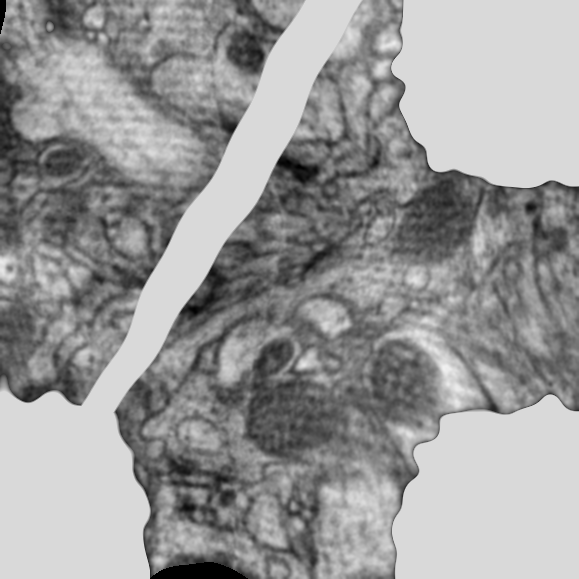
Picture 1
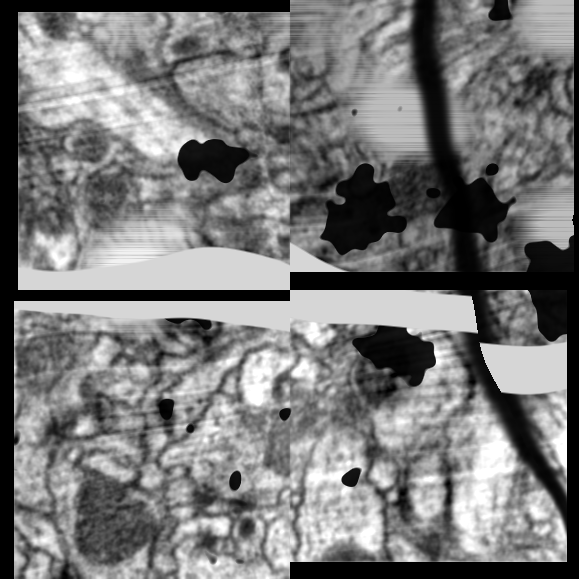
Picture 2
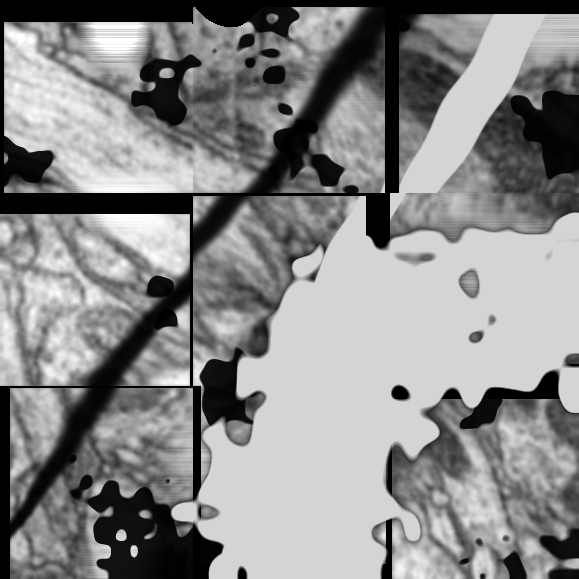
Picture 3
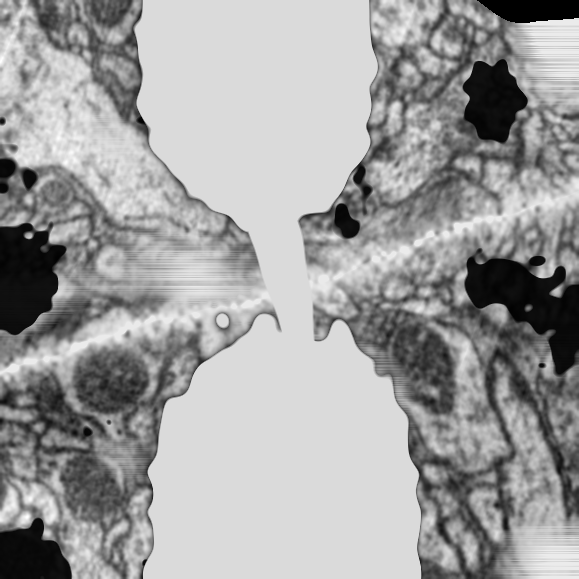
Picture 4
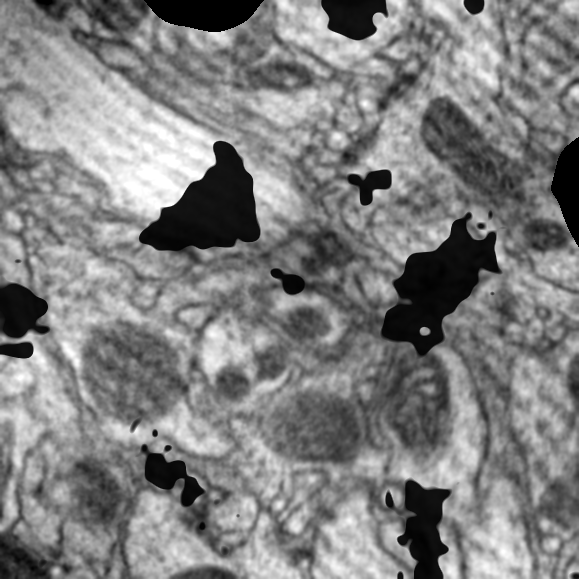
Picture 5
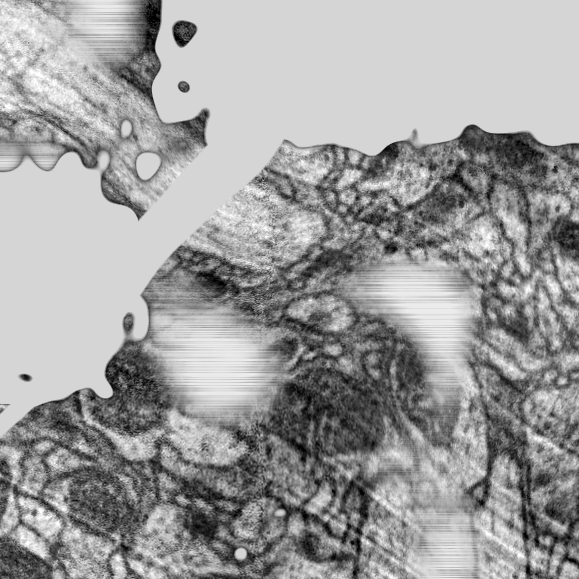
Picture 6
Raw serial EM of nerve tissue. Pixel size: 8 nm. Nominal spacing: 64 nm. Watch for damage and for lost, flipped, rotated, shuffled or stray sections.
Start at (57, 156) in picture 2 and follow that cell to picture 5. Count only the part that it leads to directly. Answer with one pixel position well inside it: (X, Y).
(14, 222)

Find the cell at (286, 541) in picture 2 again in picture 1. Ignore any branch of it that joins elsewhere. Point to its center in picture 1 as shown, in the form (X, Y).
(266, 525)

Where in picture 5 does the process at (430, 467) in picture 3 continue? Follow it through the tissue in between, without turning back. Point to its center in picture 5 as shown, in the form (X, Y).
(313, 423)

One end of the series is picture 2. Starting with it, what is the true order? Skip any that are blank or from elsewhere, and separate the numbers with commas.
2, 1, 4, 6, 5, 3

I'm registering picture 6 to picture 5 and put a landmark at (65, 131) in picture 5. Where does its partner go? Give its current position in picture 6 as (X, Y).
(39, 94)

